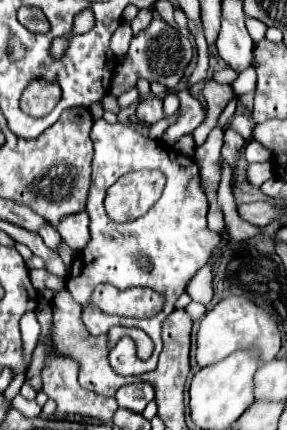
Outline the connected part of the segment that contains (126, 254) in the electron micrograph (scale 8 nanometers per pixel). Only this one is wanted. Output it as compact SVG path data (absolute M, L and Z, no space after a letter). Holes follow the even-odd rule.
M104 119L94 121L90 139L94 143L94 161L92 161L92 187L88 197L88 215L90 215L90 243L82 251L82 255L76 257L76 261L70 267L70 275L66 281L66 289L70 295L84 307L84 325L90 331L90 335L100 335L110 331L110 327L118 325L118 321L124 321L124 327L140 327L146 331L146 335L154 343L154 353L150 359L140 359L136 353L136 343L130 337L122 337L116 343L116 349L110 351L110 365L116 373L122 375L140 375L146 371L156 369L158 355L162 349L160 339L160 325L162 319L166 319L174 311L174 301L186 291L188 281L192 275L206 265L212 251L220 245L220 233L214 233L208 229L206 215L208 215L208 201L204 191L200 189L200 171L192 157L180 155L168 147L164 147L160 141L150 139L148 135L142 135L140 131L132 129L124 123L106 123ZM132 169L158 169L166 177L164 195L156 201L152 211L148 211L144 217L132 221L132 223L114 223L106 209L104 209L104 197L112 183L118 181L124 173ZM138 255L148 255L152 261L152 271L142 271L136 265ZM100 283L112 283L116 287L136 287L146 285L154 287L164 295L164 307L160 315L152 319L132 319L132 317L114 317L98 307L92 307L90 295Z

